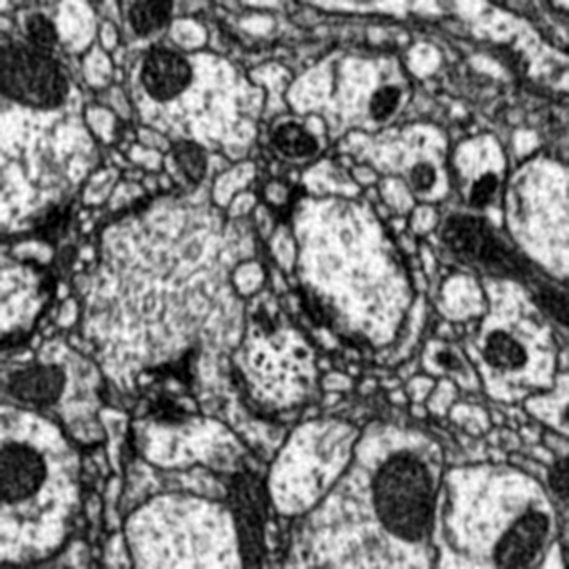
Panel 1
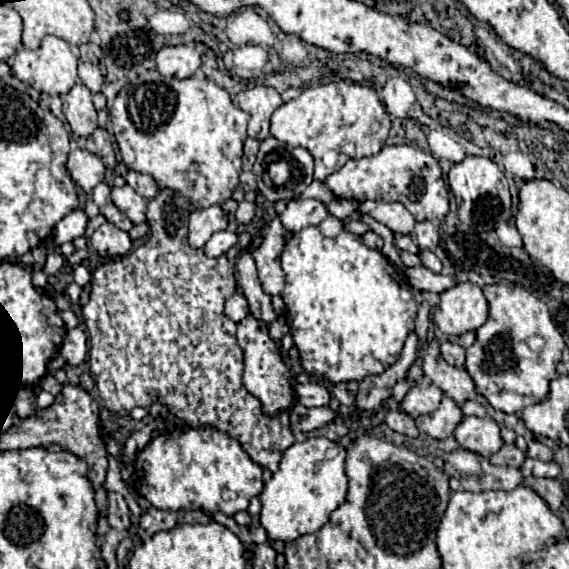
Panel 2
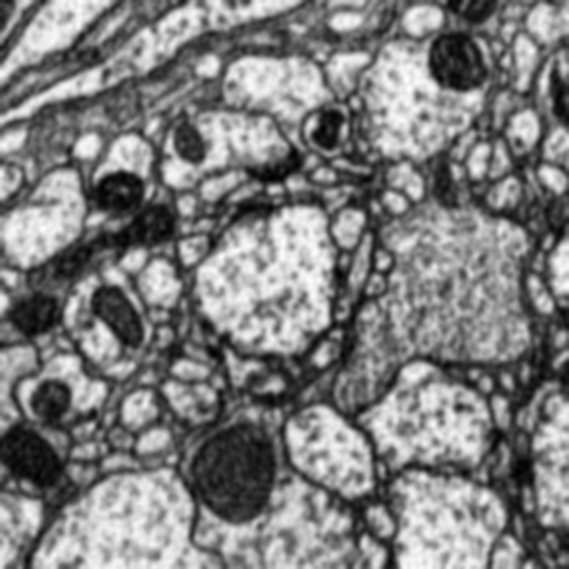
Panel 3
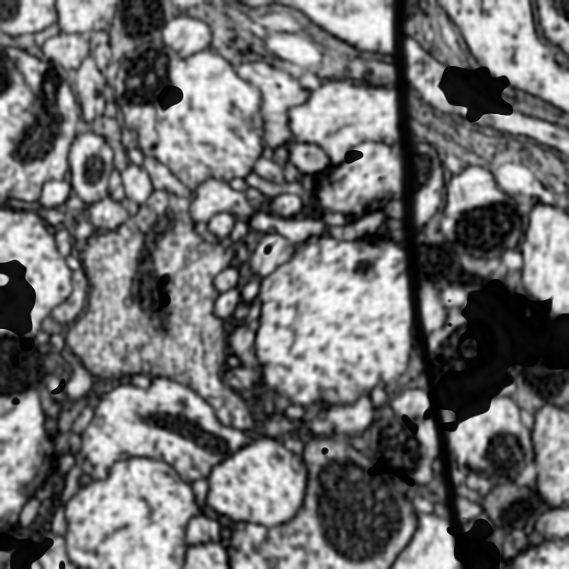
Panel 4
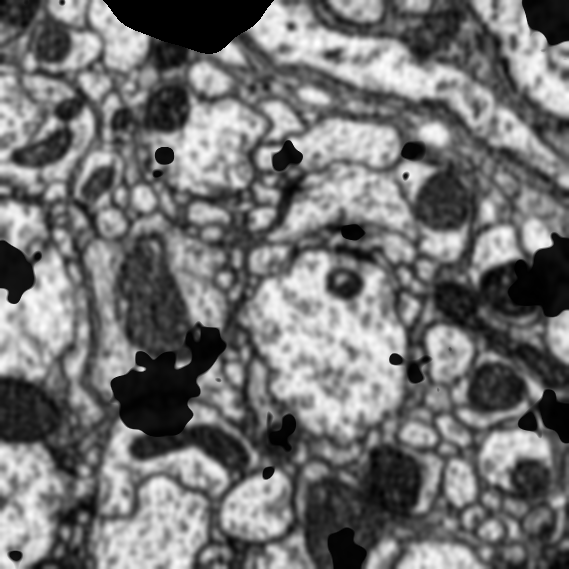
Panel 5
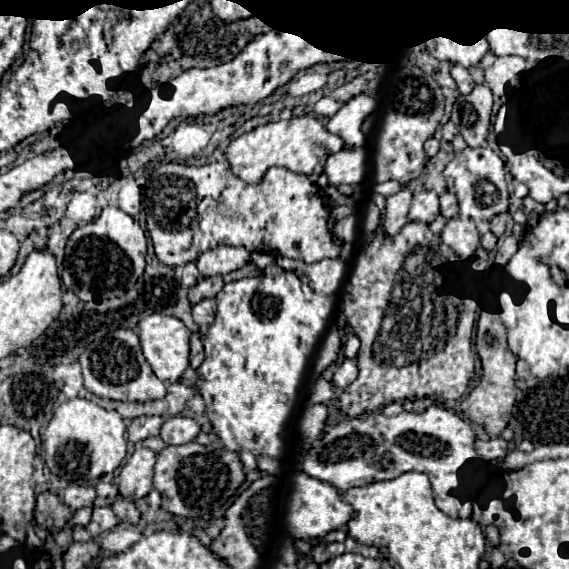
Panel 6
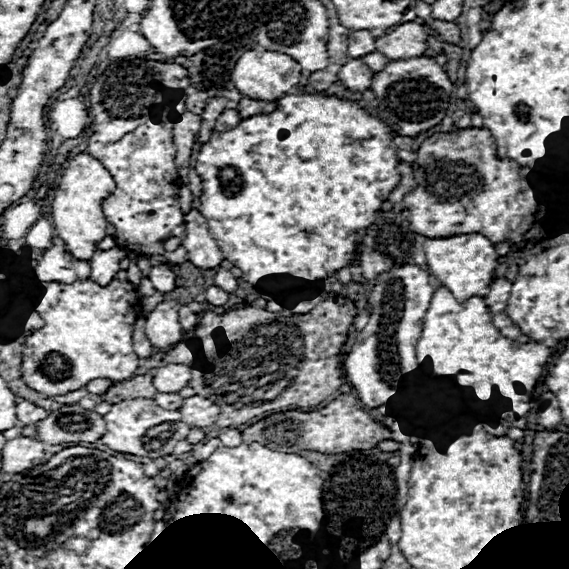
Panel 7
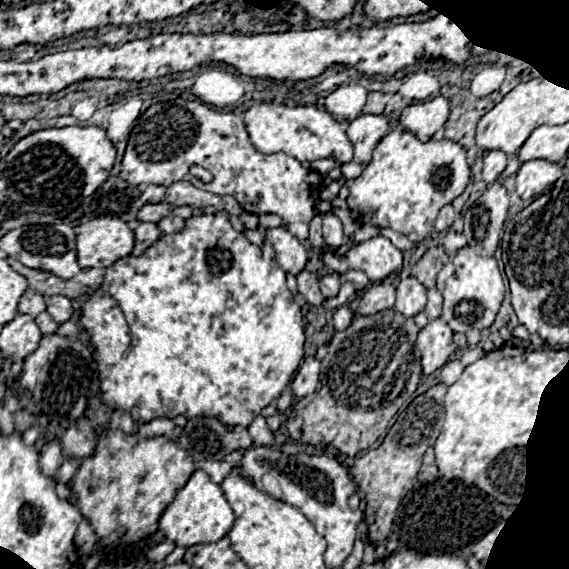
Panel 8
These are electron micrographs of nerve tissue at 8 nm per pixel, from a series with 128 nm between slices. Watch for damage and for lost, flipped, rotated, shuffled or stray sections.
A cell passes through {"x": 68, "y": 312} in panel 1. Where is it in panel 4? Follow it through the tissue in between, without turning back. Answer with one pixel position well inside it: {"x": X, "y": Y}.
{"x": 69, "y": 312}

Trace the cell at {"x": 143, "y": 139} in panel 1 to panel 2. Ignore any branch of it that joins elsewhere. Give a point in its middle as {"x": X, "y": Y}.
{"x": 143, "y": 184}

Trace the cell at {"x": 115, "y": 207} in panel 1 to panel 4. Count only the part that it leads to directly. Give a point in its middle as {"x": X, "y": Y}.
{"x": 108, "y": 214}

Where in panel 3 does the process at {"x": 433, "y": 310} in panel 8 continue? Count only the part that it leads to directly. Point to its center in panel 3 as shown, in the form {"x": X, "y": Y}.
{"x": 502, "y": 163}

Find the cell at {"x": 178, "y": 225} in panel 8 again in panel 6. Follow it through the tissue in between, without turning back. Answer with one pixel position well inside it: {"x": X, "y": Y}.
{"x": 202, "y": 314}

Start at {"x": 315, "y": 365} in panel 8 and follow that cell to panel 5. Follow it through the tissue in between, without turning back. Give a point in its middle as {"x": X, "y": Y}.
{"x": 236, "y": 373}

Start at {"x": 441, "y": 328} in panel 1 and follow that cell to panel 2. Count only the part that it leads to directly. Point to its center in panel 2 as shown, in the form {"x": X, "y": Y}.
{"x": 455, "y": 355}

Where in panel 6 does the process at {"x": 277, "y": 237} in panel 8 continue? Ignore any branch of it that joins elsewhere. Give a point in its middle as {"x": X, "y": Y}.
{"x": 329, "y": 277}

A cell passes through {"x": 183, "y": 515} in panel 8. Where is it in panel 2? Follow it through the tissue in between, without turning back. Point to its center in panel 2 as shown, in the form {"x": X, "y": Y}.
{"x": 297, "y": 500}

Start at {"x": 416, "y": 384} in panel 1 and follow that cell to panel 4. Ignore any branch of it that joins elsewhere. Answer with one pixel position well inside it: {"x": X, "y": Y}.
{"x": 413, "y": 404}

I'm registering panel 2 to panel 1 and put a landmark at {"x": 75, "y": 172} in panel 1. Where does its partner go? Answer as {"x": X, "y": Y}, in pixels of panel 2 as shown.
{"x": 57, "y": 206}

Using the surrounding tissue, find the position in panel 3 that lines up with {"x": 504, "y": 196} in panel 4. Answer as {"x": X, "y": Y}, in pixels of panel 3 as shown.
{"x": 96, "y": 167}

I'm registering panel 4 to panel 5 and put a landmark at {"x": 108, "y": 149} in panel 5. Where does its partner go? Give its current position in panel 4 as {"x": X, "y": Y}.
{"x": 95, "y": 136}

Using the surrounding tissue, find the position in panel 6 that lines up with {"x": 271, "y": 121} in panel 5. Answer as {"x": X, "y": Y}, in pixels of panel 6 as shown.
{"x": 361, "y": 115}

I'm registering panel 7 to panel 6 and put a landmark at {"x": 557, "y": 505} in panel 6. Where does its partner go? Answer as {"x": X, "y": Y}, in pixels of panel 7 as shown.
{"x": 455, "y": 494}

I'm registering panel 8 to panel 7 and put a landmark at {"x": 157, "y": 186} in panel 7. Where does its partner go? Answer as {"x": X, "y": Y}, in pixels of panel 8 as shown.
{"x": 253, "y": 186}

